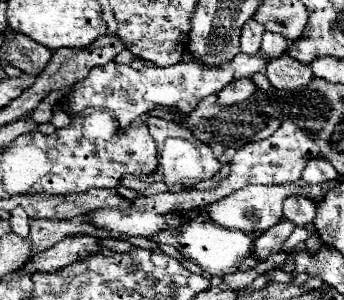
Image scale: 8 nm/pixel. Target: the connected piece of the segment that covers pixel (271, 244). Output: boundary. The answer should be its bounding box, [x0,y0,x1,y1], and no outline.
[254,220,296,260]

